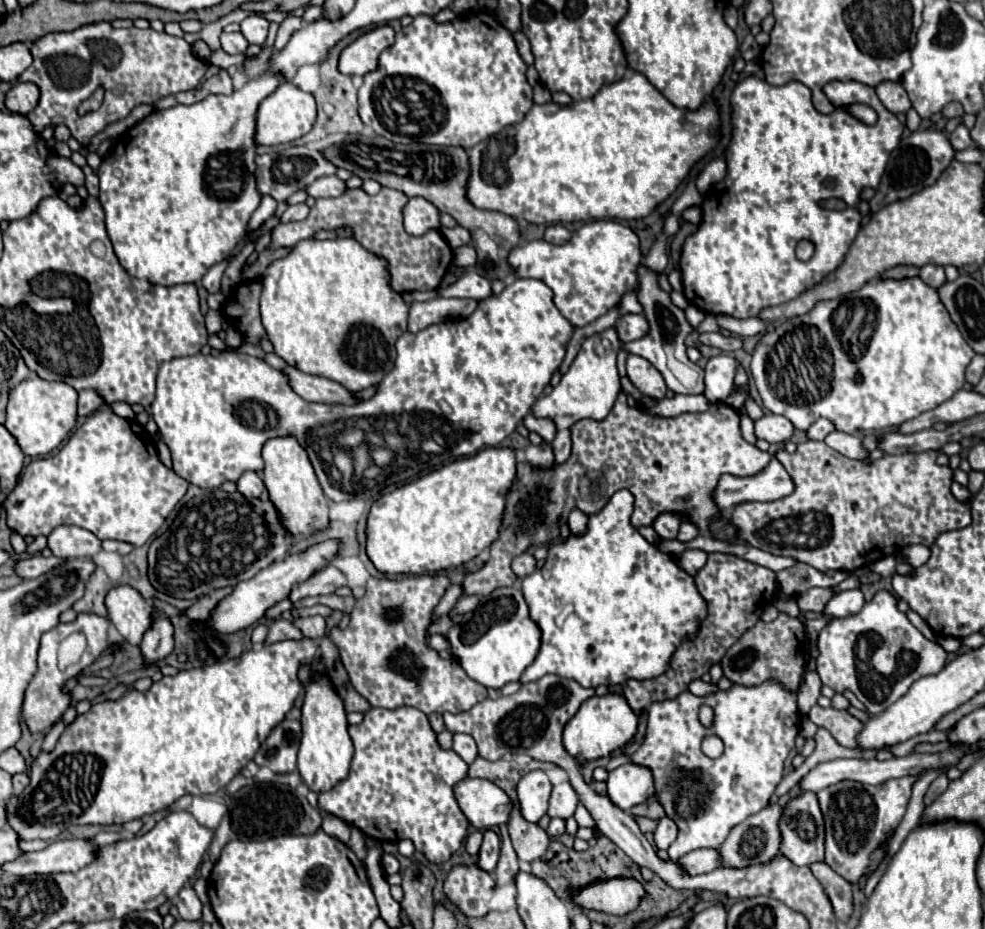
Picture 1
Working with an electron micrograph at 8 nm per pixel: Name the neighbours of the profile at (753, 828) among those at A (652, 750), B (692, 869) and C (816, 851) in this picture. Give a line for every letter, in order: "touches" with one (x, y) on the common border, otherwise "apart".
A: touches (740, 822)
B: touches (720, 857)
C: touches (780, 818)

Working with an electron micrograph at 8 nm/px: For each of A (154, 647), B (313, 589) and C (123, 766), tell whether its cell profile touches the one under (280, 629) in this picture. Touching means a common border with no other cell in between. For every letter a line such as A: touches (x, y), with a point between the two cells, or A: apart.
A: apart
B: apart
C: touches (284, 639)

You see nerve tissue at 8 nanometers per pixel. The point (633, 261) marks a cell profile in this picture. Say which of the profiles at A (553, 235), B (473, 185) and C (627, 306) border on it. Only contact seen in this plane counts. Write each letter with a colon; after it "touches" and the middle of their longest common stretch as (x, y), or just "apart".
A: touches (557, 243)
B: touches (604, 218)
C: touches (624, 296)

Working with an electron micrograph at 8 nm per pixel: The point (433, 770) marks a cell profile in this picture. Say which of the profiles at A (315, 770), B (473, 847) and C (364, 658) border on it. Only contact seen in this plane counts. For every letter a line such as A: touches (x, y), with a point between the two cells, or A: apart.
A: touches (350, 762)
B: touches (467, 835)
C: touches (401, 707)

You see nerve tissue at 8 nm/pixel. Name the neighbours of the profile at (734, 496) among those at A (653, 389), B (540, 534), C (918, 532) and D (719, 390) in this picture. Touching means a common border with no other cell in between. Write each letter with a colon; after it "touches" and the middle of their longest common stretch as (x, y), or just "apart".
A: apart
B: touches (734, 475)
C: touches (775, 499)
D: apart

